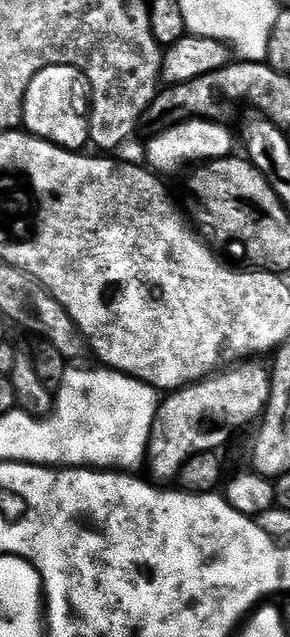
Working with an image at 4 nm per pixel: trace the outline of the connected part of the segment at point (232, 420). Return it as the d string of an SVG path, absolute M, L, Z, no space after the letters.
M259 362L224 367L204 380L174 389L162 397L147 448L147 464L156 481L174 481L186 460L202 452L222 449L222 444L229 443L234 432L251 423L254 425L262 417L271 398L271 372L268 365L266 368L255 363Z

